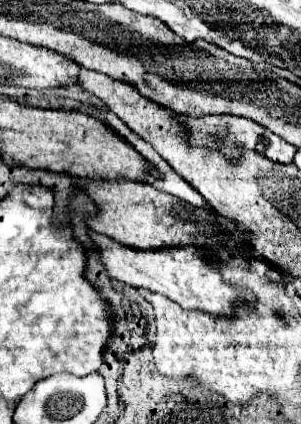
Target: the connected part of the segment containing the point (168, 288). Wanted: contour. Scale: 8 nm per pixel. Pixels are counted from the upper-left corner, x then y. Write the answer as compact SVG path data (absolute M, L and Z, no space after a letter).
M88 231L92 243L96 245L96 251L100 255L100 261L106 267L108 277L114 281L124 281L132 287L142 287L154 293L162 293L176 301L184 309L200 309L214 315L232 315L232 309L238 301L254 303L252 293L248 291L242 295L236 287L222 281L220 273L208 265L204 255L200 251L194 251L192 245L170 245L160 249L134 249L128 245L122 245L110 237L104 237L96 231Z

